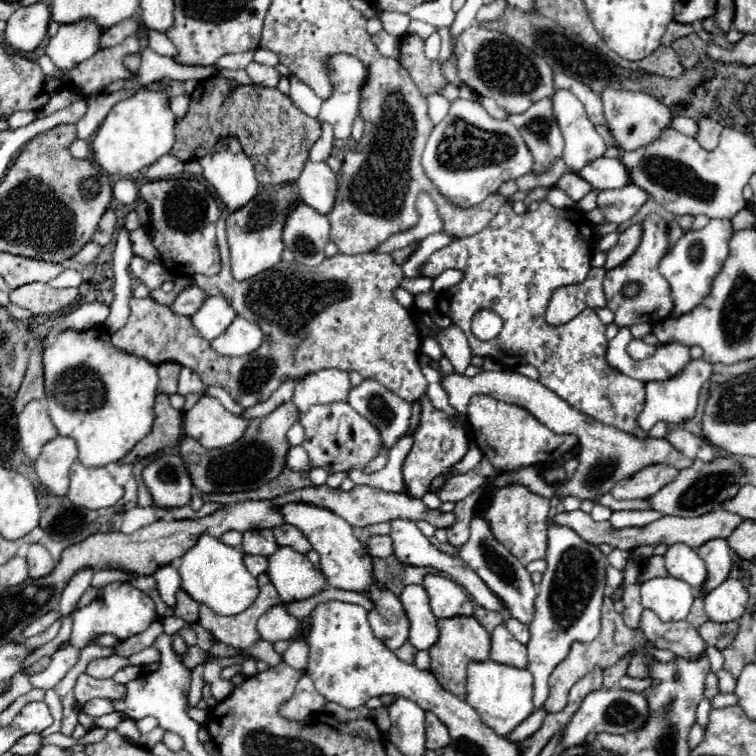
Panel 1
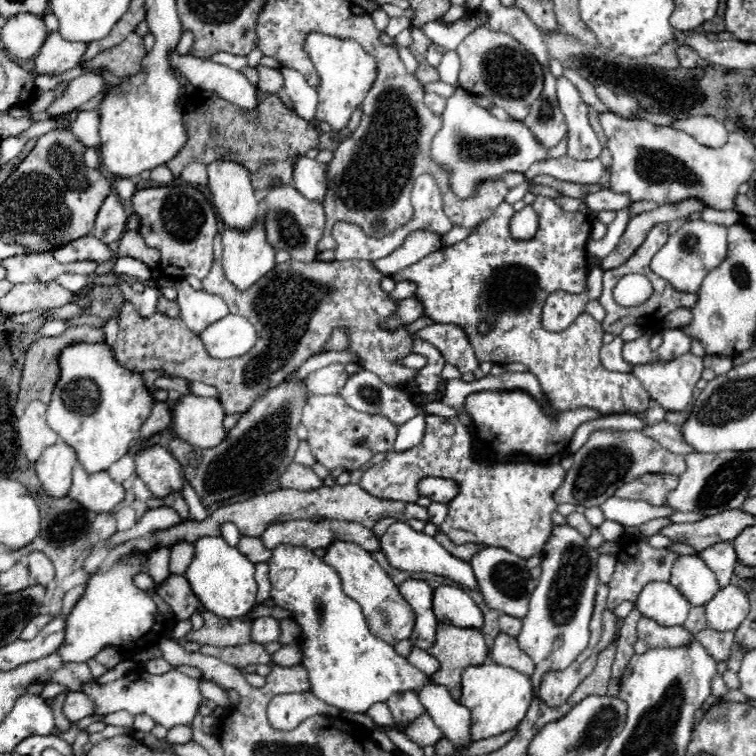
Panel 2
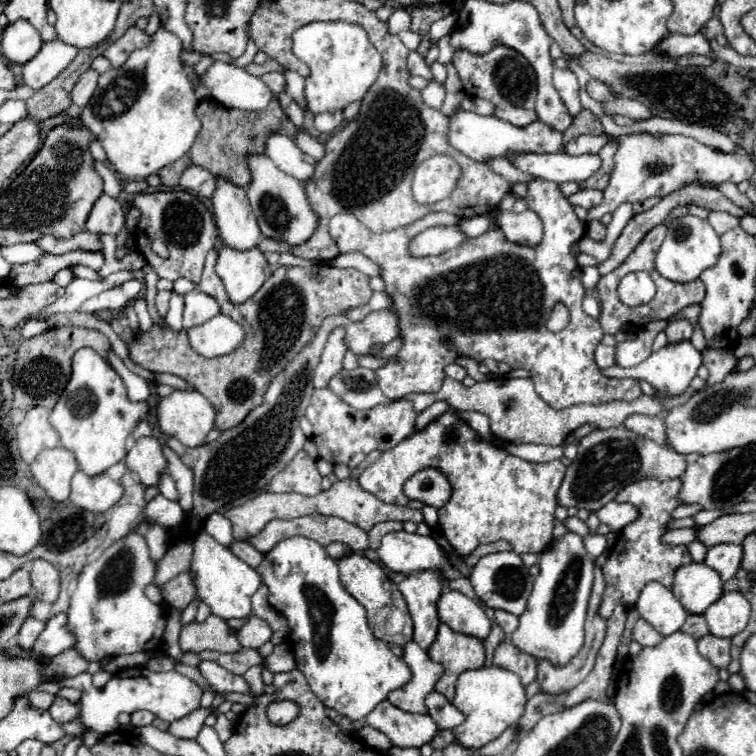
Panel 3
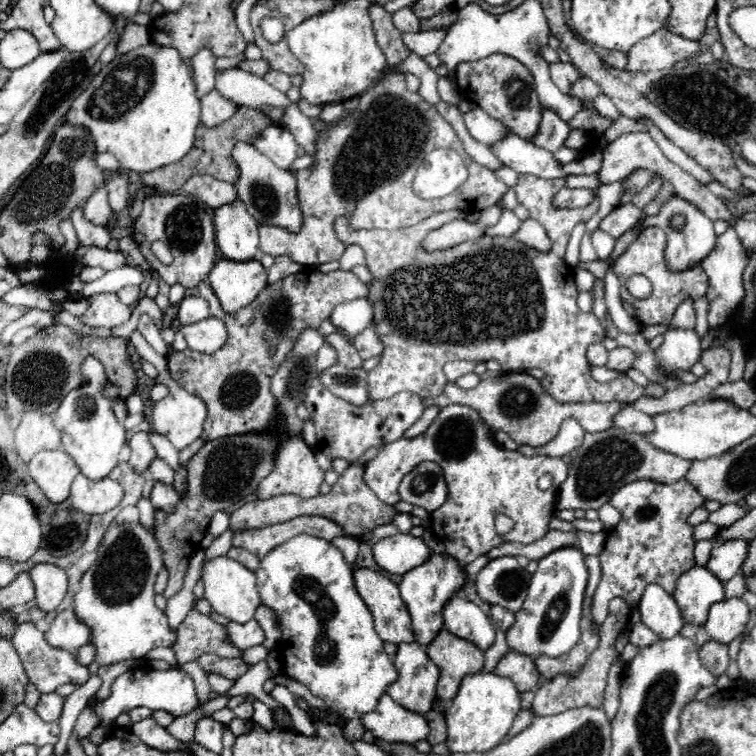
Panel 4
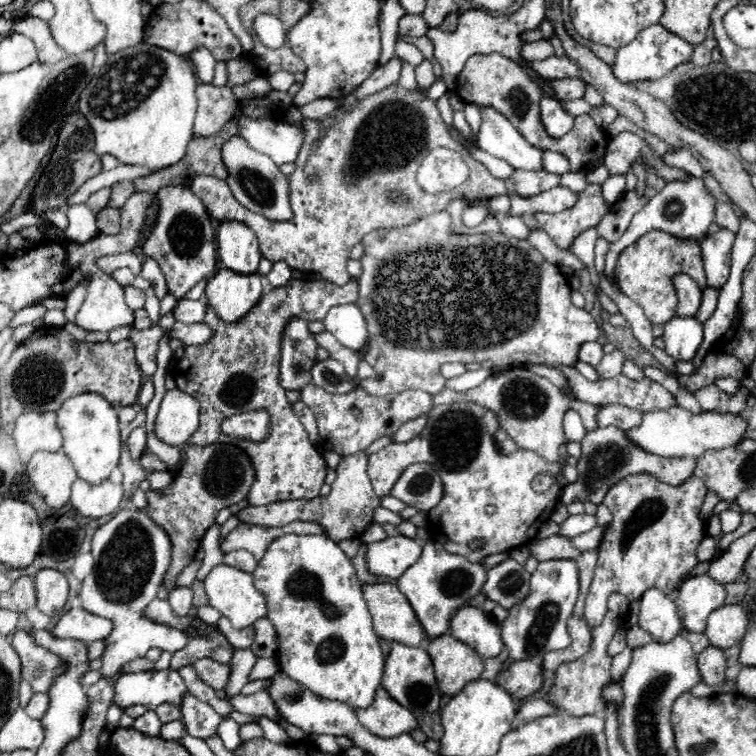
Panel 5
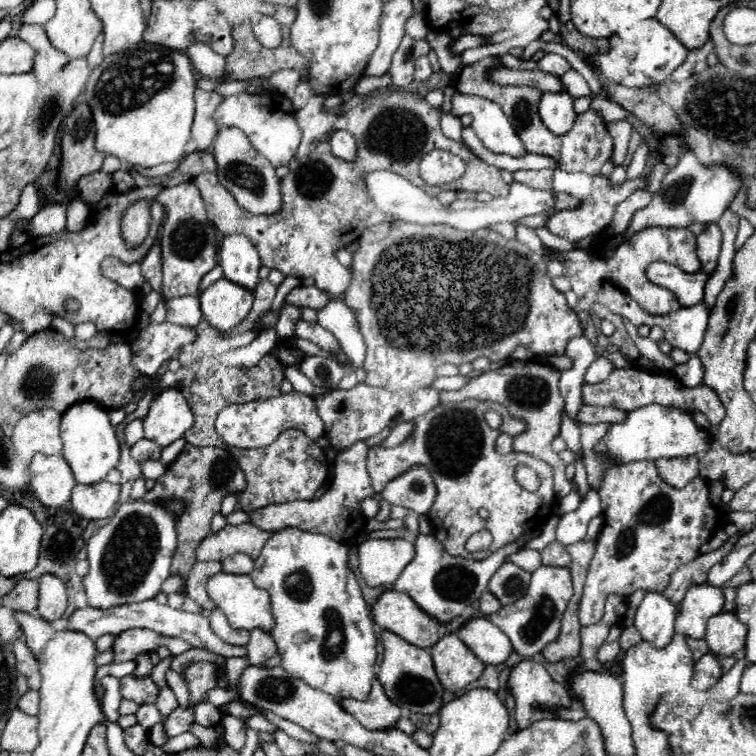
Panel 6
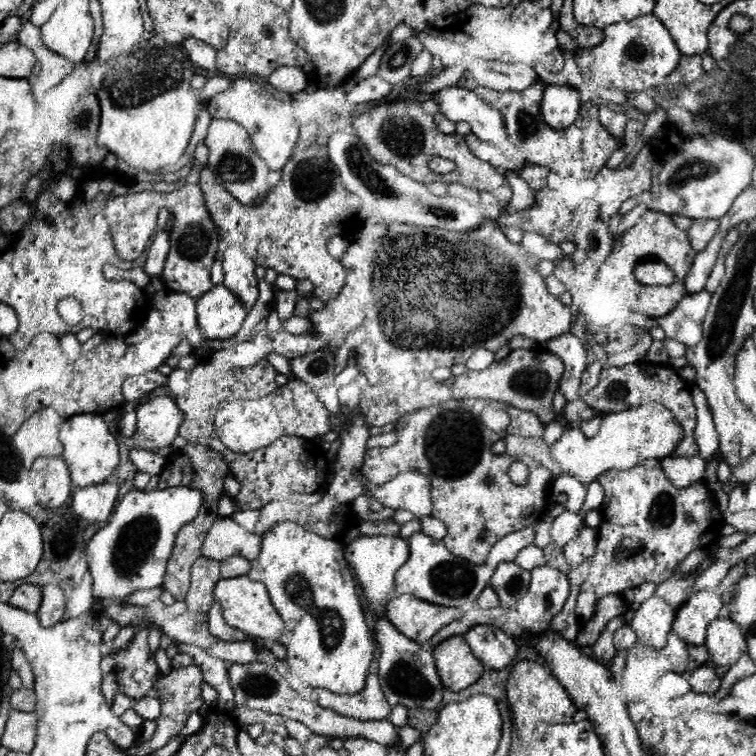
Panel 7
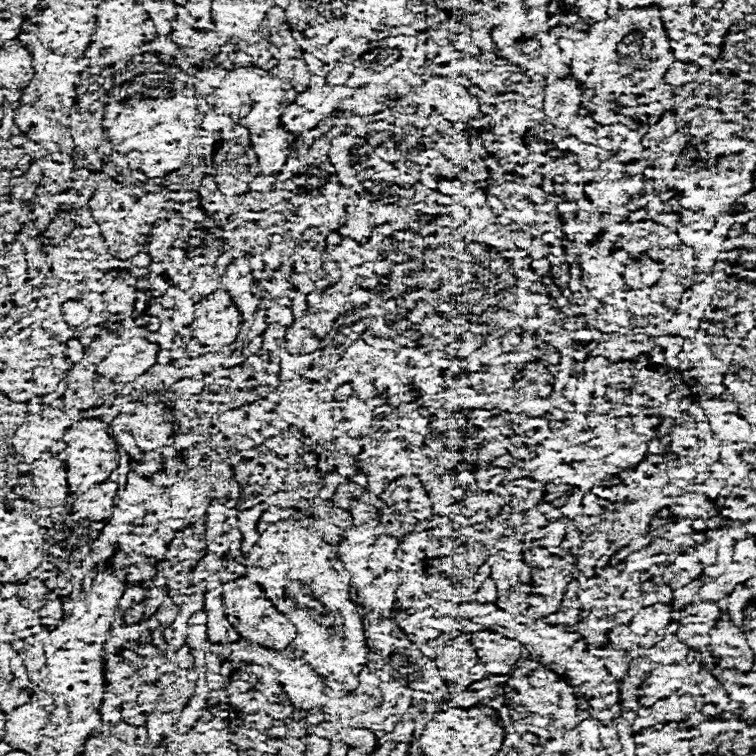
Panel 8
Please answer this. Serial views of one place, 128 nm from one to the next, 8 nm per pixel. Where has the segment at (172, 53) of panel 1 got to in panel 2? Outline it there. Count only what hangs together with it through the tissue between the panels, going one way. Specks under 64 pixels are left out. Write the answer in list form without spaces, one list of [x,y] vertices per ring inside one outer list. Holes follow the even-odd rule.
[[[176,52],[172,56],[172,62],[194,88],[216,92],[242,110],[254,110],[258,106],[258,86],[250,84],[250,80],[242,72],[210,60],[178,56]]]

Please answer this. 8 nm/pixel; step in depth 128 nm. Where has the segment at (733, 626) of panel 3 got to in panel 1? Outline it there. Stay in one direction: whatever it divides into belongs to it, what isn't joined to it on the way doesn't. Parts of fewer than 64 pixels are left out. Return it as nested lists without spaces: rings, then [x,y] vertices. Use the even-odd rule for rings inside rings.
[[[728,578],[718,588],[710,590],[704,596],[704,610],[708,620],[714,620],[718,624],[724,622],[736,622],[746,612],[748,604],[748,592],[746,586],[740,580]]]

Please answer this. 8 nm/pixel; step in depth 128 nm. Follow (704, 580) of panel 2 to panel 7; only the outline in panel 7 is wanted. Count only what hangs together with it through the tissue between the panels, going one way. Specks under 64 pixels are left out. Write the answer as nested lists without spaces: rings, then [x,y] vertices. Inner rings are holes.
[[[696,592],[676,610],[672,632],[684,642],[700,646],[706,638],[706,626],[720,616],[720,610],[722,598],[718,592]]]

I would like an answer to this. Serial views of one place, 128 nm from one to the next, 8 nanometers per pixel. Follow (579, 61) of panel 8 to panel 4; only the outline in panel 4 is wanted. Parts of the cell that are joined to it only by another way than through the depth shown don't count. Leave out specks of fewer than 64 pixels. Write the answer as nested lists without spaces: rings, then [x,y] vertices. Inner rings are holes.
[[[658,30],[654,36],[642,38],[628,52],[628,72],[656,72],[674,66],[680,60],[686,60],[698,52],[696,40],[686,40],[668,30]]]

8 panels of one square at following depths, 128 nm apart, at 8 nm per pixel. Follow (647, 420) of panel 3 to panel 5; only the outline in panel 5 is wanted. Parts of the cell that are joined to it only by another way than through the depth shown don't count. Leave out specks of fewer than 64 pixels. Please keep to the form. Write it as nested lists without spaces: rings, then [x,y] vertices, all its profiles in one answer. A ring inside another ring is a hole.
[[[610,404],[610,406],[600,406],[598,408],[598,426],[616,426],[620,430],[626,428],[634,428],[634,424],[640,424],[642,420],[642,412],[620,406],[620,404]]]

